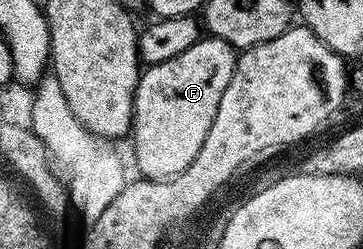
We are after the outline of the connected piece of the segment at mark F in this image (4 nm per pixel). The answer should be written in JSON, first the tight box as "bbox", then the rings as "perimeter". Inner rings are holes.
{"bbox":[129,37,236,179],"perimeter":[[[200,37],[185,53],[152,63],[140,74],[129,139],[135,142],[133,156],[142,178],[170,179],[193,165],[193,157],[201,153],[209,125],[217,117],[221,96],[233,78],[236,58],[236,48],[225,41]]]}

